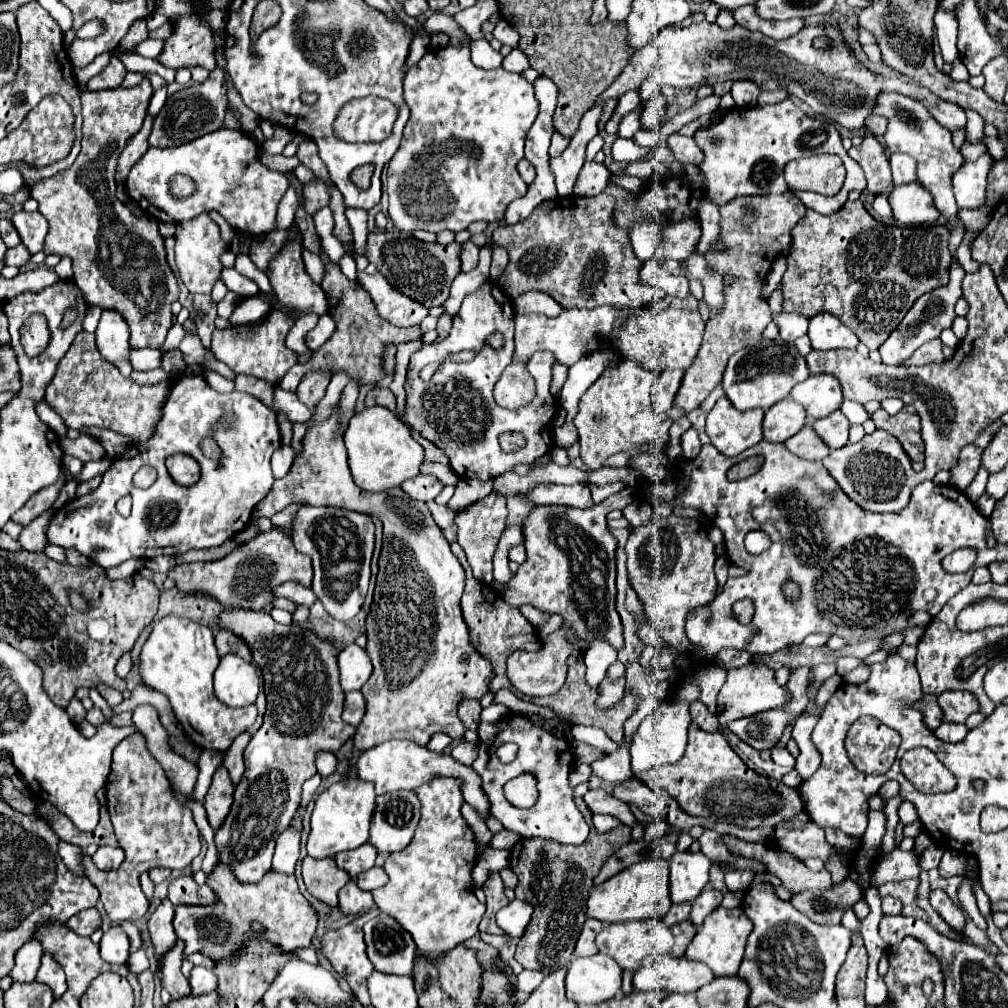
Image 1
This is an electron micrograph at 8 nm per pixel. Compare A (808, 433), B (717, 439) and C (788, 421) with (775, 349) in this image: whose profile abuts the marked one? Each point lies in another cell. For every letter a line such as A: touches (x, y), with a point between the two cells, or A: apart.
A: apart
B: touches (742, 410)
C: touches (777, 402)

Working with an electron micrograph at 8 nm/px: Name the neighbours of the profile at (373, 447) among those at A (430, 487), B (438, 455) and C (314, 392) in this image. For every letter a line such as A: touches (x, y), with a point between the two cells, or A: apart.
A: touches (409, 478)
B: touches (417, 442)
C: apart

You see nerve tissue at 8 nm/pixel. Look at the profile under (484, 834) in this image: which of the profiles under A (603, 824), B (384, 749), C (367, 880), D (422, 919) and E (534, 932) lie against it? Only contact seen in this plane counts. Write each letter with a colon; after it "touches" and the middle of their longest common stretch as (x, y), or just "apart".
A: apart
B: touches (475, 811)
C: apart
D: touches (467, 822)
E: apart

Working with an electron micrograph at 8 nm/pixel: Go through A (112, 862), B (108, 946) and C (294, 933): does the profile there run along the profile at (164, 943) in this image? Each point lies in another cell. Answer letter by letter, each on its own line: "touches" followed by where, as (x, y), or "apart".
A: apart
B: apart
C: touches (172, 923)

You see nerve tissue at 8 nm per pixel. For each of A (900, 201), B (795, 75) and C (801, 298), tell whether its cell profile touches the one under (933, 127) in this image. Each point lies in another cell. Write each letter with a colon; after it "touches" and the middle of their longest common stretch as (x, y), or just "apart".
A: touches (931, 196)
B: touches (915, 100)
C: touches (949, 239)

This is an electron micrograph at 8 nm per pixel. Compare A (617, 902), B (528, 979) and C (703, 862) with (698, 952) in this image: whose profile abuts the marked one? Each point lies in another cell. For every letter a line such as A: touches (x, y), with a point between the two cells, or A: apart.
A: apart
B: apart
C: apart

